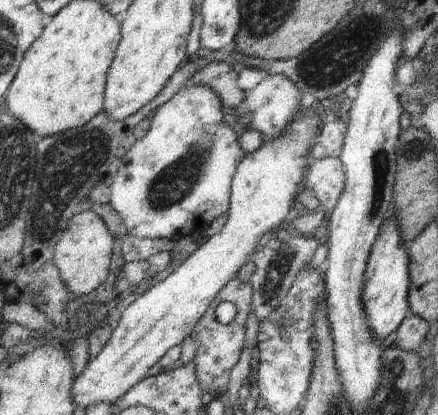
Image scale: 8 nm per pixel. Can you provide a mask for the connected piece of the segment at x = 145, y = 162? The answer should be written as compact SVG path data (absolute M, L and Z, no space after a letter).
M190 83L157 109L149 134L139 139L122 160L111 189L110 205L120 215L128 233L142 239L171 239L177 243L229 213L233 179L248 153L242 151L234 129L224 122L224 106L214 88Z

